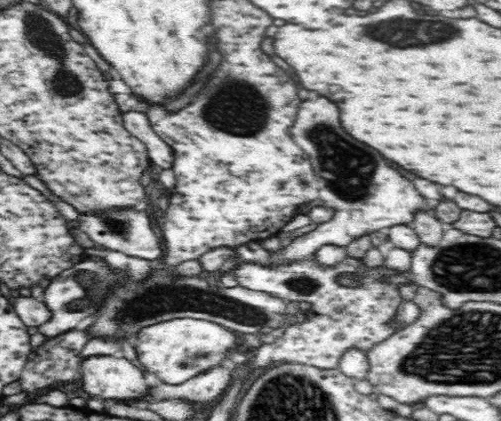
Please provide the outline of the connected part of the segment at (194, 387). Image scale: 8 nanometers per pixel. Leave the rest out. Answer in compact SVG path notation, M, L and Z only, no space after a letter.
M220 364L190 380L173 385L152 382L150 400L168 400L168 398L187 398L195 402L209 403L219 398L235 376L228 367Z

